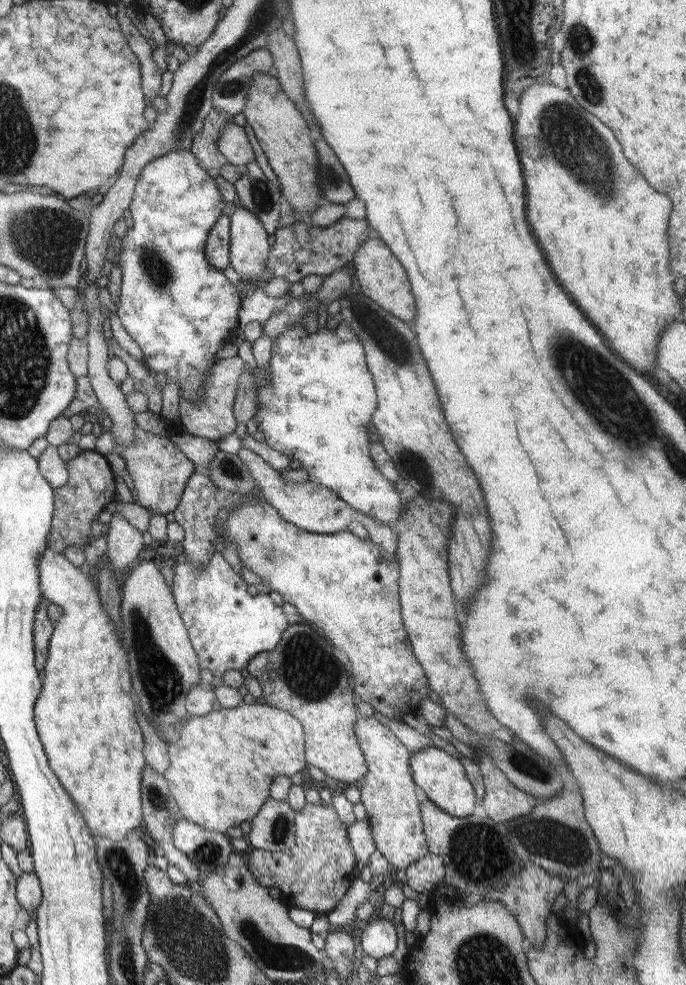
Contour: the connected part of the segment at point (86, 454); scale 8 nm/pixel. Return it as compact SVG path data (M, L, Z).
M80 451L77 457L66 461L68 470L67 483L53 492L53 515L51 515L51 531L47 537L49 549L62 553L69 545L84 548L93 537L90 525L95 523L104 506L113 501L115 494L114 476L105 456L91 451Z

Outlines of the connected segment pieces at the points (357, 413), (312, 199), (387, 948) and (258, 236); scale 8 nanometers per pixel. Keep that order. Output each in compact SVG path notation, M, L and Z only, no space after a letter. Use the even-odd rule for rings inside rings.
M341 319L334 330L317 329L315 332L308 334L305 331L304 323L293 323L288 326L289 329L282 330L275 339L271 342L268 363L262 369L249 370L250 375L253 377L256 386L256 409L253 418L257 422L257 430L263 434L263 442L270 446L273 450L281 452L289 460L296 460L300 464L301 470L307 472L308 481L315 485L328 488L338 498L350 506L352 510L370 517L383 525L393 525L403 509L403 500L399 498L397 490L393 487L393 483L387 482L387 479L377 470L375 463L372 462L371 455L369 454L370 443L372 442L371 435L371 417L377 408L377 399L375 387L370 370L367 368L365 362L365 353L363 345L354 330L351 330L348 322Z
M255 73L248 86L244 109L247 124L251 126L255 139L268 160L280 188L294 216L305 219L323 202L318 185L318 154L313 148L310 129L301 113L282 91L279 82L269 74Z
M387 917L369 920L368 924L363 927L359 944L361 944L364 955L371 956L375 960L389 956L397 944L392 920Z
M240 206L230 217L229 266L239 276L261 279L269 254L268 234L247 209Z

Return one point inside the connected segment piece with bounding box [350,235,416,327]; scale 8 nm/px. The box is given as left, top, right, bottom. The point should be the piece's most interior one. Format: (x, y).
(379, 276)

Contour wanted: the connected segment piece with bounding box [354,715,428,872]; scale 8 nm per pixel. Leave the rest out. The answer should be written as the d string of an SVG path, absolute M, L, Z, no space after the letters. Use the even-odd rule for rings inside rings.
M358 715L354 733L367 766L367 772L360 780L360 800L366 810L365 819L369 823L376 849L386 858L391 872L406 869L428 853L420 803L415 796L414 780L409 774L411 753L374 717Z

